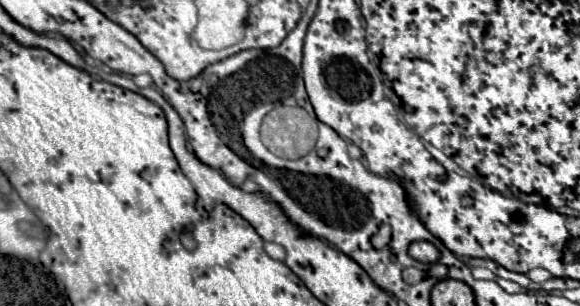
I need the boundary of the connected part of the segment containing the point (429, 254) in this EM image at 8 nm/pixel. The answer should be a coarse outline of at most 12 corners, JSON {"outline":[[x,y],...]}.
{"outline":[[429,241],[409,245],[409,255],[421,263],[435,263],[439,251]]}

